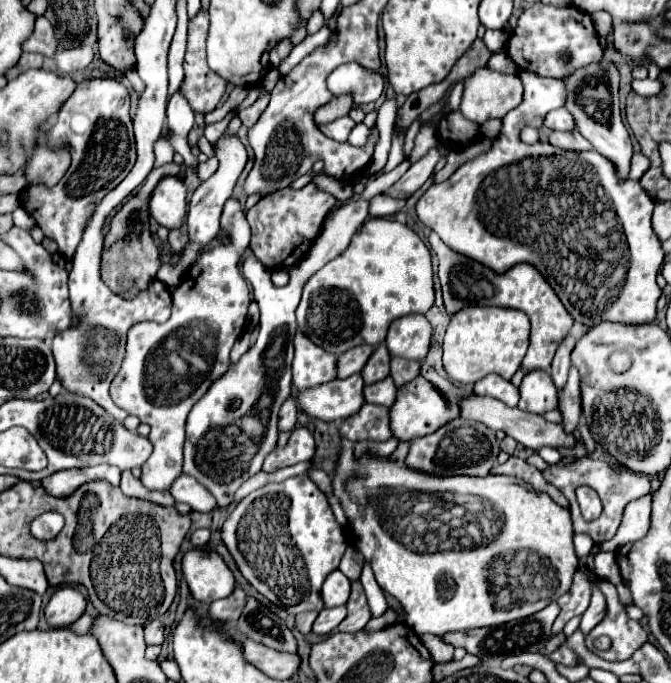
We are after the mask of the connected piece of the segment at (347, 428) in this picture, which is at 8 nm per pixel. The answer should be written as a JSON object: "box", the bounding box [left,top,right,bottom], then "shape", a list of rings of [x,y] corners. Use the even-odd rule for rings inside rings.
{"box":[339,404,391,442],"shape":[[[363,404],[361,410],[339,426],[341,440],[359,442],[359,440],[377,440],[383,442],[391,438],[389,430],[389,410],[375,404]]]}

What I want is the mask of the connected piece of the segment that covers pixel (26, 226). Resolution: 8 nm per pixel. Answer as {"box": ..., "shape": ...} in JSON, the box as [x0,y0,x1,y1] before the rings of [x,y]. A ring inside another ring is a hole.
{"box":[13,206,37,232],"shape":[[[21,206],[13,212],[13,220],[15,220],[15,226],[19,226],[21,230],[27,230],[27,232],[37,226],[35,218],[31,218],[31,214],[27,214],[27,210],[23,210]]]}

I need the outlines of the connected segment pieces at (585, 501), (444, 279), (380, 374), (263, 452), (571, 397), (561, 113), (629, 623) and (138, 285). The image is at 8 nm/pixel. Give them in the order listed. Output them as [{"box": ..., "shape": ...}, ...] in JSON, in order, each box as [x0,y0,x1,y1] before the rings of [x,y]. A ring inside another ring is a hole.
[{"box":[577,486,601,522],"shape":[[[587,486],[577,488],[577,500],[581,506],[581,514],[587,522],[595,520],[601,514],[601,502],[599,502],[599,496],[595,490],[591,490]]]},{"box":[429,232,573,370],"shape":[[[435,232],[429,234],[431,250],[439,258],[439,280],[443,290],[443,304],[449,316],[459,312],[467,306],[507,306],[517,308],[525,312],[531,320],[531,332],[529,332],[529,350],[523,358],[523,368],[529,370],[549,370],[553,354],[559,346],[559,342],[569,334],[569,328],[573,326],[573,318],[567,314],[567,310],[561,306],[555,290],[547,286],[547,280],[535,266],[527,266],[527,262],[521,262],[519,266],[513,266],[511,270],[503,274],[495,274],[493,270],[487,270],[487,266],[451,250]]]},{"box":[361,344,391,384],"shape":[[[379,344],[375,348],[375,352],[371,354],[371,358],[367,360],[365,368],[361,370],[363,382],[373,384],[373,382],[379,382],[381,378],[387,378],[389,376],[389,362],[391,362],[391,354],[389,354],[387,346]]]},{"box":[183,200,369,508],"shape":[[[359,200],[359,202],[347,202],[343,208],[339,208],[325,224],[323,230],[319,232],[319,238],[315,240],[315,244],[311,246],[307,258],[295,266],[295,270],[291,270],[291,280],[287,286],[277,288],[271,282],[271,272],[263,268],[263,264],[251,256],[243,262],[243,276],[253,284],[253,292],[255,292],[255,302],[259,304],[259,330],[257,330],[257,338],[253,342],[253,346],[239,358],[239,362],[231,364],[229,370],[217,378],[207,394],[191,408],[189,418],[187,418],[187,440],[185,440],[185,462],[183,462],[183,474],[193,476],[197,482],[201,482],[217,500],[217,506],[227,508],[233,502],[233,496],[237,492],[237,488],[245,482],[245,478],[251,478],[253,474],[257,474],[261,470],[261,464],[265,460],[265,456],[275,448],[277,442],[277,412],[283,404],[283,400],[287,400],[291,396],[291,362],[293,362],[293,336],[297,330],[297,320],[295,320],[295,308],[301,300],[301,292],[303,286],[309,282],[309,278],[321,270],[323,264],[327,264],[329,260],[333,260],[335,256],[339,256],[351,242],[351,236],[357,232],[359,226],[363,226],[363,222],[369,218],[369,200]]]},{"box":[557,366,581,434],"shape":[[[571,366],[569,370],[569,378],[563,386],[563,390],[559,390],[559,406],[557,410],[561,412],[561,426],[563,430],[567,430],[567,434],[571,434],[579,422],[581,416],[581,390],[579,390],[579,374],[577,370]]]},{"box":[545,108,575,130],"shape":[[[559,108],[559,110],[551,110],[545,118],[545,128],[549,130],[573,130],[575,128],[575,122],[571,118],[571,114],[565,110],[565,108]]]},{"box":[585,580,647,662],"shape":[[[601,580],[601,590],[603,594],[607,596],[607,616],[601,624],[597,624],[585,638],[585,646],[595,652],[597,656],[609,660],[609,662],[615,662],[615,660],[627,660],[633,656],[635,650],[639,650],[645,642],[647,642],[647,632],[641,628],[639,622],[631,620],[625,612],[625,606],[621,604],[619,596],[617,596],[617,590],[611,582],[605,582]],[[597,636],[609,636],[611,638],[611,648],[609,650],[597,650],[593,646],[593,640]]]},{"box":[101,162,181,298],"shape":[[[175,162],[153,168],[149,172],[147,180],[143,182],[143,186],[137,188],[137,194],[125,206],[121,206],[121,210],[115,214],[115,218],[109,226],[103,260],[101,260],[101,272],[103,272],[105,284],[123,298],[133,298],[135,294],[145,290],[149,280],[155,278],[155,274],[161,266],[161,248],[155,244],[155,240],[149,232],[149,206],[147,204],[149,204],[149,196],[151,196],[155,184],[159,182],[159,178],[163,178],[167,174],[179,174],[179,172],[181,172],[181,166]]]}]

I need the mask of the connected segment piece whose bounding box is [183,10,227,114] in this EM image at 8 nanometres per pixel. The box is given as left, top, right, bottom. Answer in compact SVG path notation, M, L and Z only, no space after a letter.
M201 10L191 22L188 22L189 58L185 62L183 94L187 96L191 108L203 114L215 110L227 90L227 82L207 66L207 54L205 54L207 34L209 34L209 14Z

